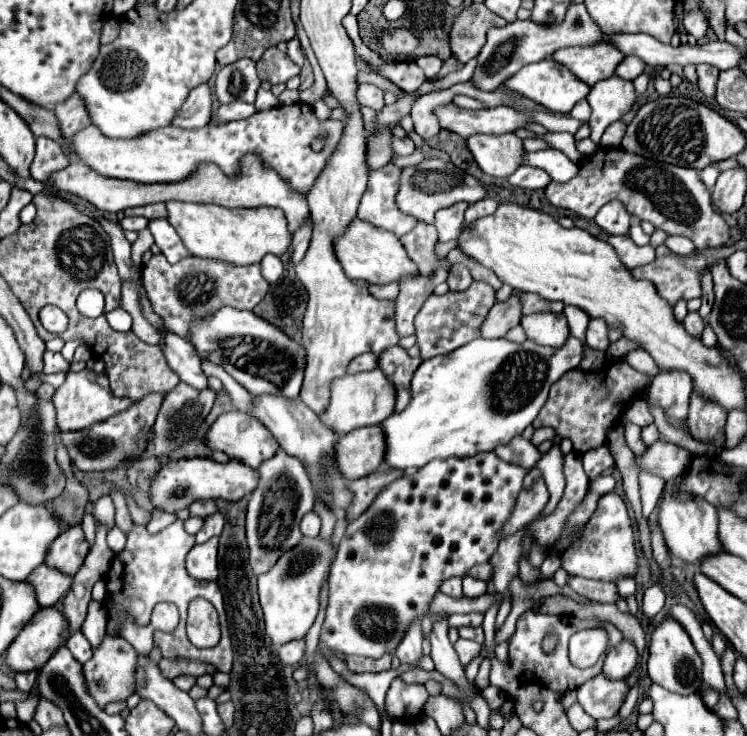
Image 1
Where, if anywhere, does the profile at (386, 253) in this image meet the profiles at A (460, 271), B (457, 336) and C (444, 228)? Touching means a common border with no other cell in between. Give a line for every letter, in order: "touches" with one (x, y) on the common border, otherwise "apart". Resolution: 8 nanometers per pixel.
A: apart
B: apart
C: apart

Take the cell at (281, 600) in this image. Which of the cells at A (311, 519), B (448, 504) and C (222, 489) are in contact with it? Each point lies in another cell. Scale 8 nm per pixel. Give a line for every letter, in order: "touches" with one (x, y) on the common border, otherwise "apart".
A: touches (311, 536)
B: touches (330, 564)
C: apart

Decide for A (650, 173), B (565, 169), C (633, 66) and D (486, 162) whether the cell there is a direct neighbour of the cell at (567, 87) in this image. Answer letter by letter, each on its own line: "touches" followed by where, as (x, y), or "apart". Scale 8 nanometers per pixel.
A: apart
B: apart
C: apart
D: apart

